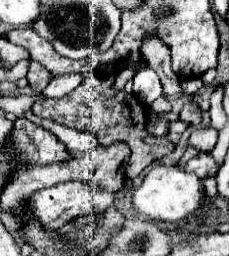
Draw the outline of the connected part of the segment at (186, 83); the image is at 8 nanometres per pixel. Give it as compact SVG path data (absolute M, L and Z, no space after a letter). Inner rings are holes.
M199 76L197 78L181 78L181 90L185 94L197 94L201 90L201 86L203 86L203 82Z

